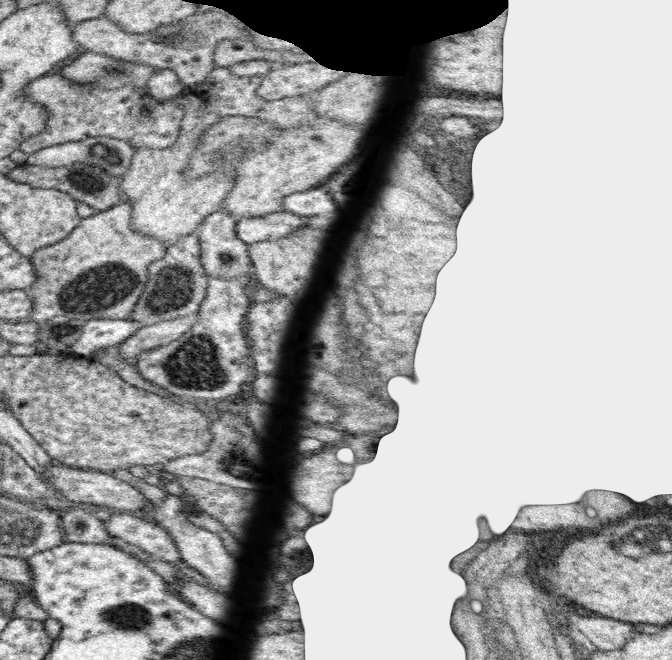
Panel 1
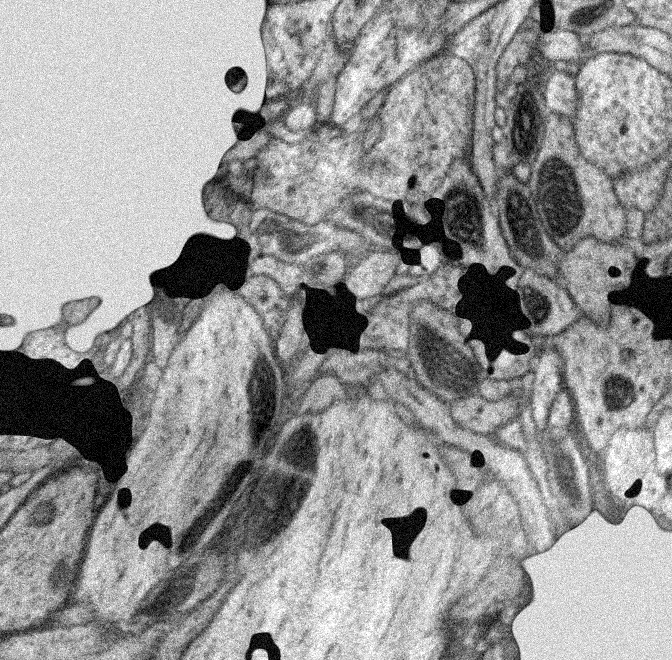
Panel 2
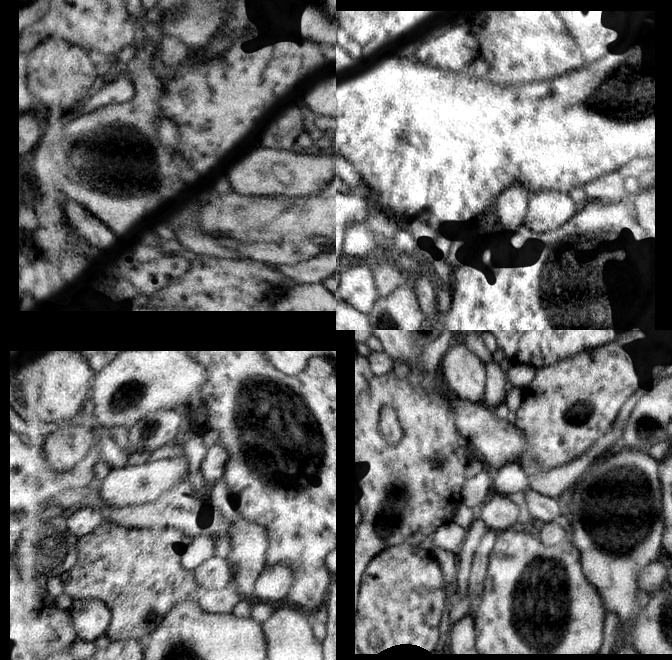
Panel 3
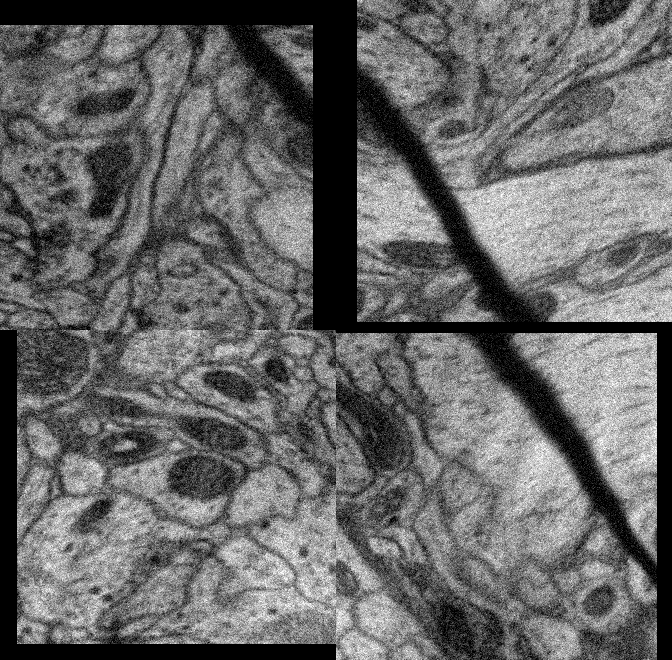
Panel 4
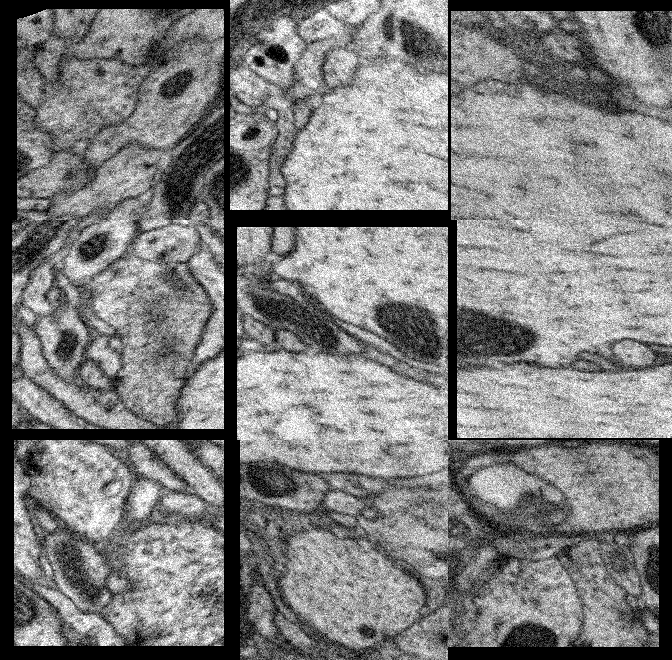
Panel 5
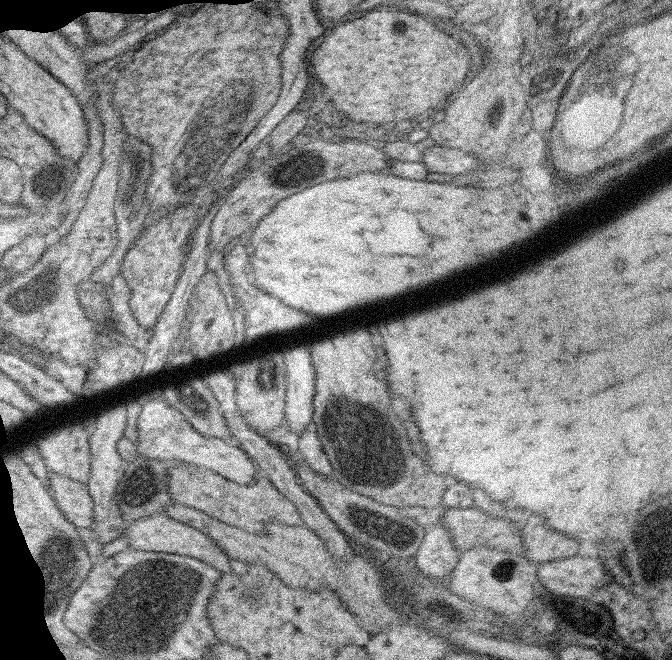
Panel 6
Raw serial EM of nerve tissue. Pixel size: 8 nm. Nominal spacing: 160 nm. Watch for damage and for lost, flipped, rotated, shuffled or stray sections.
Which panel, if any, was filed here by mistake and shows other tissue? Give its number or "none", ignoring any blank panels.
3

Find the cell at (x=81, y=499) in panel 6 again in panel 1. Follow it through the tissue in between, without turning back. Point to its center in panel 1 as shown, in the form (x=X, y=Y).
(x=14, y=306)

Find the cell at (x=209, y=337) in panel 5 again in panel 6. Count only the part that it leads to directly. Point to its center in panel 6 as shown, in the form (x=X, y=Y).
(x=299, y=377)

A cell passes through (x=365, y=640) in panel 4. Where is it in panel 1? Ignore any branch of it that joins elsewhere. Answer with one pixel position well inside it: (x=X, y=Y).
(x=296, y=80)

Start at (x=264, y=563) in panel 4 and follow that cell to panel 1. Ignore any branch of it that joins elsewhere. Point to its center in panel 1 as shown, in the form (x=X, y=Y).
(x=112, y=156)

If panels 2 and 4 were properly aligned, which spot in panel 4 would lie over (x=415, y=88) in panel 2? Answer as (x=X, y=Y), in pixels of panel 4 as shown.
(x=132, y=346)

